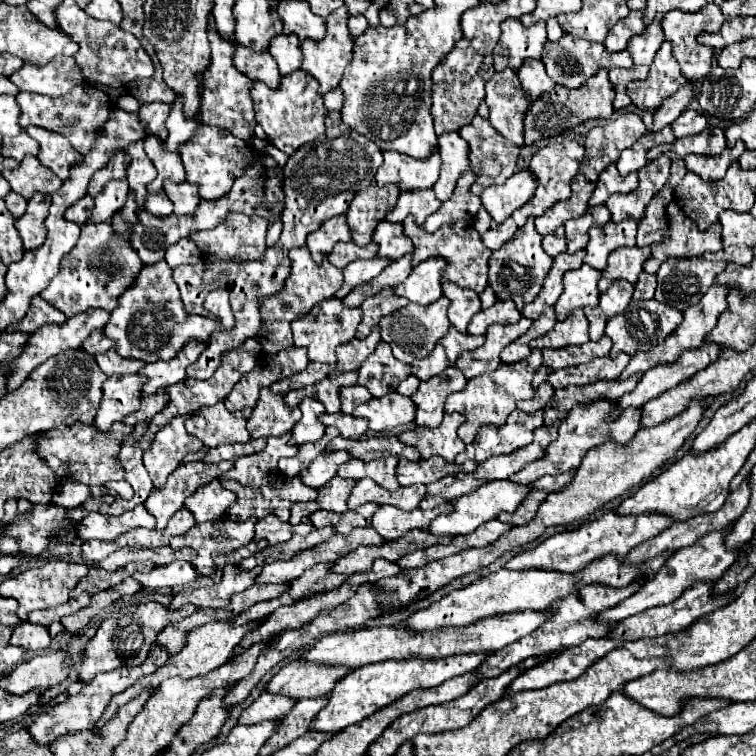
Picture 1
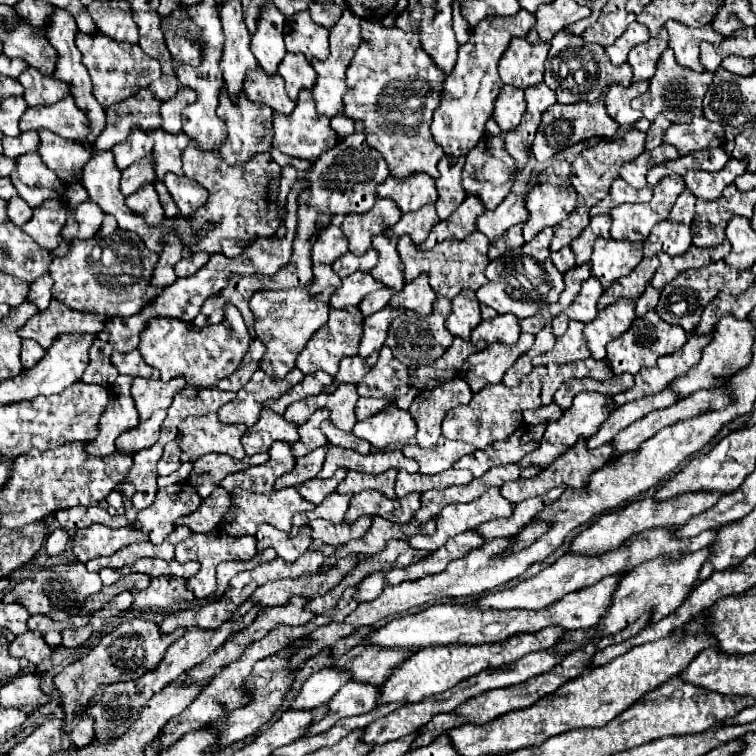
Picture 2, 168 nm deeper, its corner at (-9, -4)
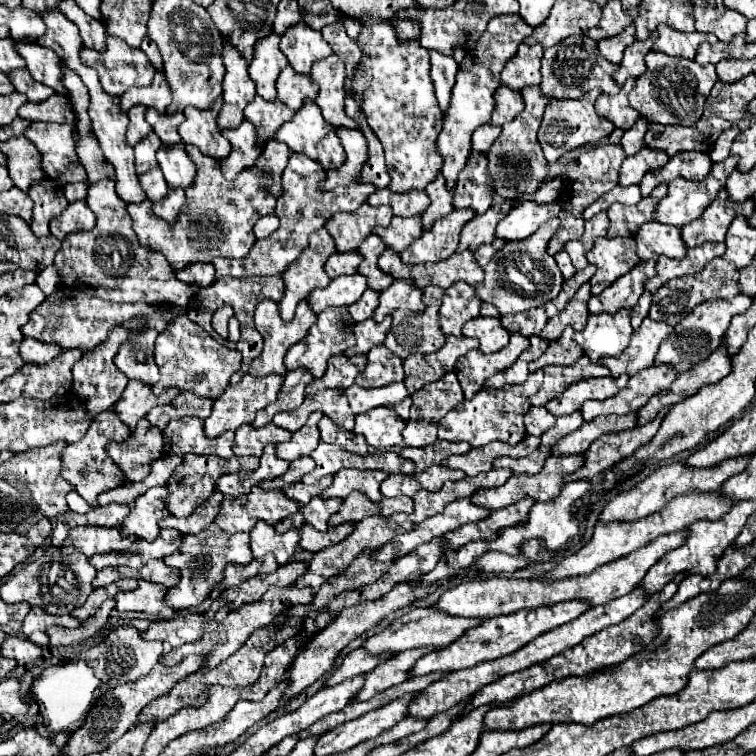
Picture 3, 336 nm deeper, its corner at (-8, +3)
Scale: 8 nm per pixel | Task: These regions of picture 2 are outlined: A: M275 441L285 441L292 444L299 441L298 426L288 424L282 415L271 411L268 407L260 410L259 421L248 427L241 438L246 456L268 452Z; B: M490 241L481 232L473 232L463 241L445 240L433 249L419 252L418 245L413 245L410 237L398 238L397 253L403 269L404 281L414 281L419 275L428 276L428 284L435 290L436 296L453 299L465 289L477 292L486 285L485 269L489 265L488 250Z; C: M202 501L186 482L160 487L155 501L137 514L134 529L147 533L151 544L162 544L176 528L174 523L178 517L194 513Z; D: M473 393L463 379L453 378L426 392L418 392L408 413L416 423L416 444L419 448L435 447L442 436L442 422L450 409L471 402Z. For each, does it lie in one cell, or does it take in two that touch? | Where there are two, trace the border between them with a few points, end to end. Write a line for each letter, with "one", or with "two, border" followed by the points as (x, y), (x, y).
A: one
B: one
C: one
D: one

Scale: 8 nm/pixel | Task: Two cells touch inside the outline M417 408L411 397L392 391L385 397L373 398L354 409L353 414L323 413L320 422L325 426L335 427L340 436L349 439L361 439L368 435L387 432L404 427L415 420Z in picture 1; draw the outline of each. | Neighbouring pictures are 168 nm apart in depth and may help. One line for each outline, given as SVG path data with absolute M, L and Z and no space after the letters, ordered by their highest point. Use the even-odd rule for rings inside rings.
M392 391L385 397L373 398L354 409L354 417L368 420L370 433L387 432L415 420L417 408L411 397Z
M323 413L320 422L325 426L335 427L340 432L340 436L349 439L361 439L368 435L368 420L361 417L354 417L353 414L342 413Z

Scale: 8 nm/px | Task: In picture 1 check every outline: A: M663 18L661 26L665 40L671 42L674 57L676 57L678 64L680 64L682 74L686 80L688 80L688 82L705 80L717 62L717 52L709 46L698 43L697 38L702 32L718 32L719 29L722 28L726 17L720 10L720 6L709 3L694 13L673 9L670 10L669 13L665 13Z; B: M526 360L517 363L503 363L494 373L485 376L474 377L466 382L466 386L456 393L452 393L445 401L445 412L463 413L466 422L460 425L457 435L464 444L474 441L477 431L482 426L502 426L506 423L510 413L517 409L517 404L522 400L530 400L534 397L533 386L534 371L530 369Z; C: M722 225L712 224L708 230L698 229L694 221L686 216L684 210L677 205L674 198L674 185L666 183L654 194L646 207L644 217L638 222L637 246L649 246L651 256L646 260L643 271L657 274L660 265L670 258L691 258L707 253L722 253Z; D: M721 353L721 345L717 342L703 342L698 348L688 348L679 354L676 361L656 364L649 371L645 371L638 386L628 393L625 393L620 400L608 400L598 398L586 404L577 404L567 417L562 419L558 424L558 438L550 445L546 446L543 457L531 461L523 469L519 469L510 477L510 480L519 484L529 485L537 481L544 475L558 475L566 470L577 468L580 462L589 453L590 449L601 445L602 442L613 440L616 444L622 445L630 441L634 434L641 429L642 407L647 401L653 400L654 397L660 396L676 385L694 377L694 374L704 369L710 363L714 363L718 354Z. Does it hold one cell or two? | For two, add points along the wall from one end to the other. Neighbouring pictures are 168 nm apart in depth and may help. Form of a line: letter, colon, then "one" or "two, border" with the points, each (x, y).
A: one
B: one
C: two, border (674, 200), (664, 210), (667, 218), (666, 233), (659, 241), (648, 245)
D: two, border (618, 401), (618, 406), (611, 413), (612, 417), (628, 406), (638, 406), (640, 408)

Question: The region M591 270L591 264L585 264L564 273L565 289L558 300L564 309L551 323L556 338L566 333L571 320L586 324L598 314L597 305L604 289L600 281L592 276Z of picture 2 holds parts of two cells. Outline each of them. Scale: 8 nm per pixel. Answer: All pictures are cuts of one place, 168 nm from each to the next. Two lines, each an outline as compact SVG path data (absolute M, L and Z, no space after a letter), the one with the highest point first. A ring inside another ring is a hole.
M585 264L575 266L564 273L565 289L559 296L559 305L566 308L568 305L573 304L573 300L579 294L584 281L588 281L592 277L591 270L591 264Z
M594 276L584 281L579 294L573 300L573 304L568 305L553 319L552 331L556 338L562 337L568 328L568 322L571 320L581 323L588 323L595 319L598 314L599 298L603 295L604 289L600 285L600 281Z

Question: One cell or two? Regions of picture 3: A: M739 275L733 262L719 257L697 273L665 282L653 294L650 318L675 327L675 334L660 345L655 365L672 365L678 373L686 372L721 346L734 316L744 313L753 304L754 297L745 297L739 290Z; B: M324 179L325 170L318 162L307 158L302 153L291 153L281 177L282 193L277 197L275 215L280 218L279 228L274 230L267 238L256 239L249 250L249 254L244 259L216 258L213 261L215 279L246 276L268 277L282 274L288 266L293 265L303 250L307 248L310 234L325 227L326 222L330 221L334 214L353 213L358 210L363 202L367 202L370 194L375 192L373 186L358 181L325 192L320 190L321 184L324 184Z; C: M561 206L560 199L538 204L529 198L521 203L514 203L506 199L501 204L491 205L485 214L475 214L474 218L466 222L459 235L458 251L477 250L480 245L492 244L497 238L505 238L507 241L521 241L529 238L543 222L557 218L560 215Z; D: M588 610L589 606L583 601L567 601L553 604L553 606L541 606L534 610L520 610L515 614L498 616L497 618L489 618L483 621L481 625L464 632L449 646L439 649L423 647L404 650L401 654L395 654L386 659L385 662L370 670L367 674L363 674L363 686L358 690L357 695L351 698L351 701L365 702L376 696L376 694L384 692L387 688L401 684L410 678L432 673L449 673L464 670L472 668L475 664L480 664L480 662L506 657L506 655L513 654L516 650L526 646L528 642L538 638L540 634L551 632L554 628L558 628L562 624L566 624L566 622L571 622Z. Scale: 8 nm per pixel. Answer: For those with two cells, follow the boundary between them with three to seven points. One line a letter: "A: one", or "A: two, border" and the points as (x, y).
A: two, border (741, 293), (728, 298), (718, 297), (713, 300), (706, 300), (696, 305), (674, 326)
B: one
C: two, border (514, 203), (497, 223), (495, 229), (497, 237)
D: two, border (435, 649), (423, 654), (413, 664), (406, 673), (407, 678)

